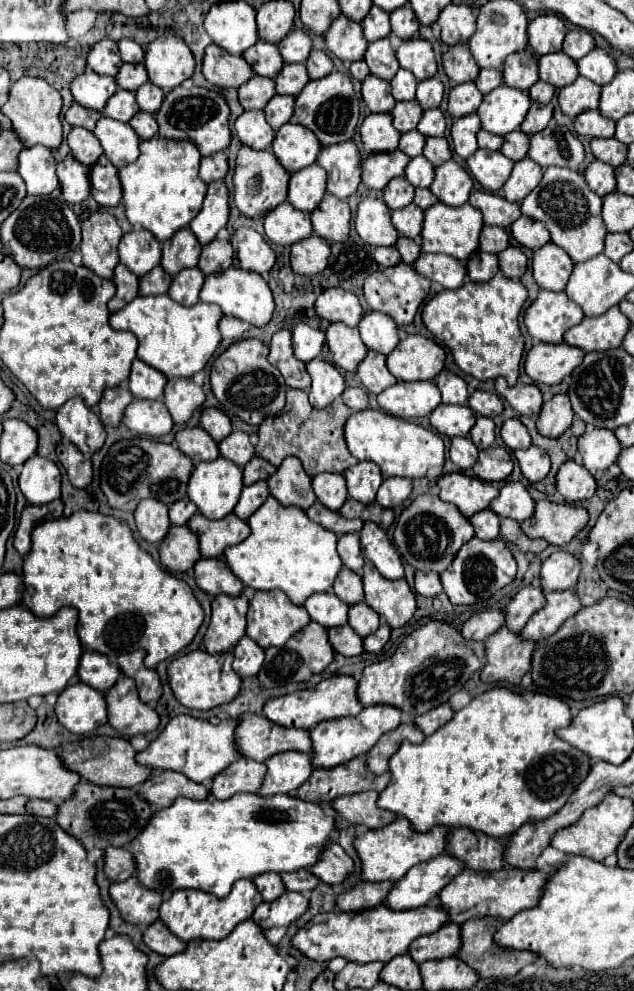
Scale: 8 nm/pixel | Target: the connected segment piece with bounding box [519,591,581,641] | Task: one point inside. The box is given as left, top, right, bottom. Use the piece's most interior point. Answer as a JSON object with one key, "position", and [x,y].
{"position":[560,605]}

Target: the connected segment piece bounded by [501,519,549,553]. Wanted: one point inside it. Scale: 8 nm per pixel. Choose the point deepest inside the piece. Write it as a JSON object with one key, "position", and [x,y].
{"position":[511,531]}

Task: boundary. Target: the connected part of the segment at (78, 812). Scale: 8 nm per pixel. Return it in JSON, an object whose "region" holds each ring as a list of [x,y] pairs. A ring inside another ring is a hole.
{"region":[[[79,781],[69,799],[57,807],[57,823],[75,837],[85,849],[107,849],[107,847],[127,847],[135,835],[147,825],[153,815],[153,807],[141,799],[133,789],[115,789],[115,787],[97,787],[89,781]]]}

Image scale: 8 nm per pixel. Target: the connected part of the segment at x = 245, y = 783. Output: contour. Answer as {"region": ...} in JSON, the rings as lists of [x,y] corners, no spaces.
{"region":[[[241,757],[213,779],[209,791],[215,799],[229,799],[239,791],[257,793],[263,783],[263,777],[265,777],[265,763]]]}

